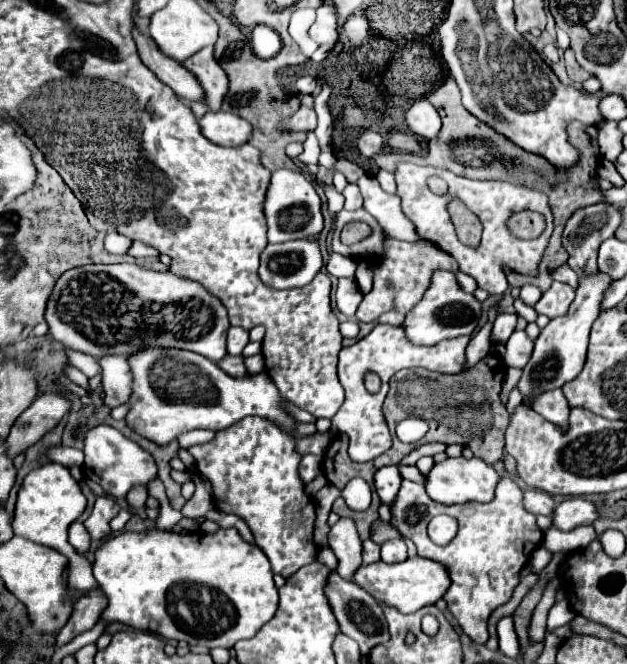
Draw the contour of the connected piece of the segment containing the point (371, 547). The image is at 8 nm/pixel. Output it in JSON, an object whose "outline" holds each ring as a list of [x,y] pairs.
{"outline":[[[366,539],[364,541],[364,549],[362,549],[362,557],[364,557],[364,563],[374,563],[374,561],[380,561],[380,545],[374,543],[372,539]]]}

